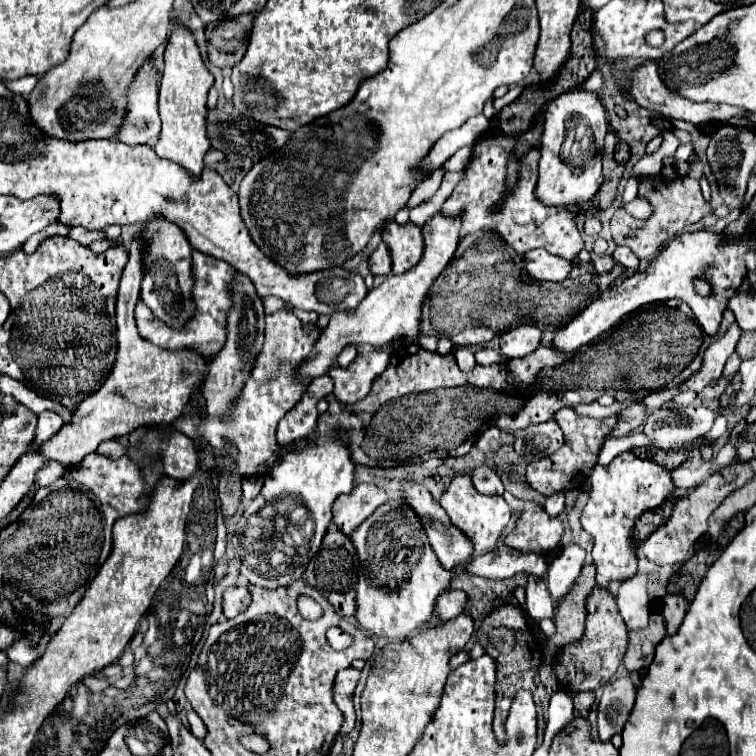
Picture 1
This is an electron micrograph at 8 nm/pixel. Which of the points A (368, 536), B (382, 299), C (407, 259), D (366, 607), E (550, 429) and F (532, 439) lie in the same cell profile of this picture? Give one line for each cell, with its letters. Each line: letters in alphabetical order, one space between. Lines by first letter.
A D
B
C
E F

